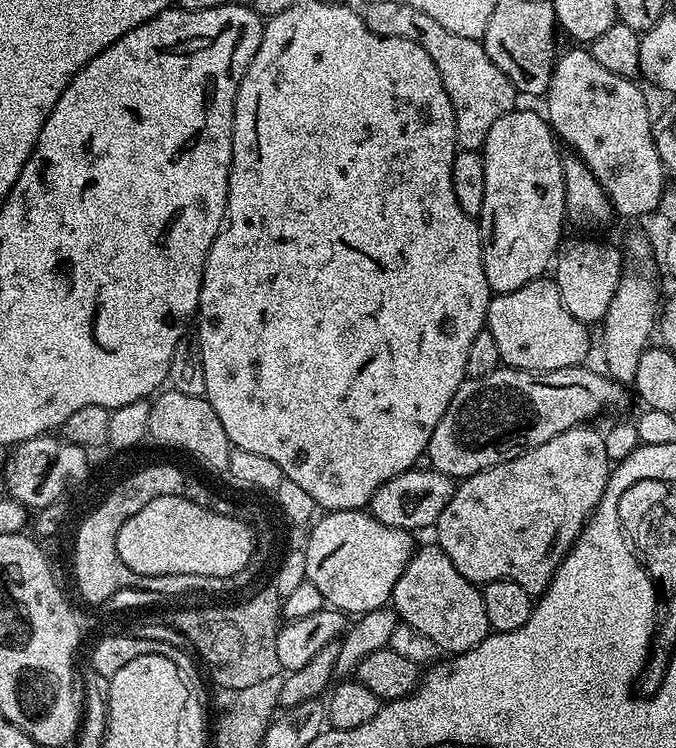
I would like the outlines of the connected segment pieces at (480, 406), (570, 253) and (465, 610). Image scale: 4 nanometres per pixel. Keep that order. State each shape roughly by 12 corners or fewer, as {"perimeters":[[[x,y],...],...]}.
{"perimeters":[[[588,366],[465,379],[426,460],[473,476],[616,408]],[[596,238],[565,239],[552,278],[580,321],[601,321],[624,256]],[[417,547],[390,604],[463,654],[490,634],[483,594],[440,547]]]}

